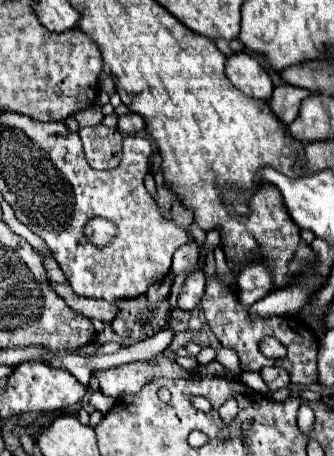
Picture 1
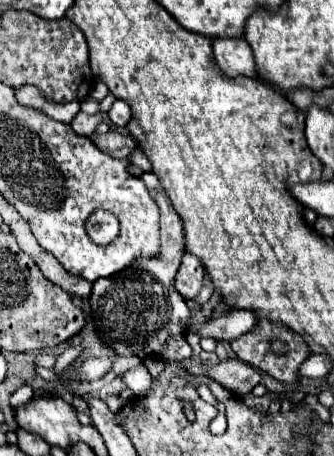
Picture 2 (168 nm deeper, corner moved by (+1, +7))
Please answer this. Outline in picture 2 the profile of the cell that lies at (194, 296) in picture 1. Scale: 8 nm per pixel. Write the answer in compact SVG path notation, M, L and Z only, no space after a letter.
M184 253L182 265L180 265L178 275L176 275L178 293L186 301L190 301L190 299L194 299L200 293L202 281L204 281L204 265L202 265L202 261L196 255Z

